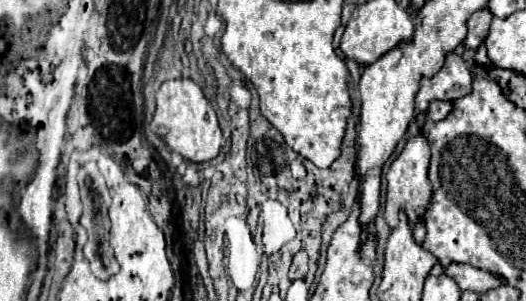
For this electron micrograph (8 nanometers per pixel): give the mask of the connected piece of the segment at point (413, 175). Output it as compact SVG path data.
M419 133L411 137L401 151L401 155L391 163L387 171L387 205L385 205L385 221L395 227L397 225L397 213L399 209L405 209L409 215L409 223L415 223L417 217L423 215L423 211L429 205L431 199L431 181L427 177L429 169L429 159L431 159L431 147L425 137L425 133Z

